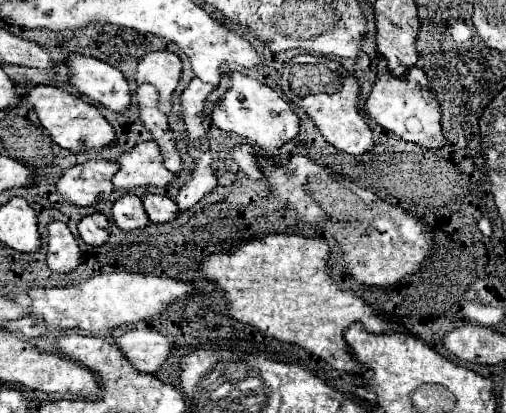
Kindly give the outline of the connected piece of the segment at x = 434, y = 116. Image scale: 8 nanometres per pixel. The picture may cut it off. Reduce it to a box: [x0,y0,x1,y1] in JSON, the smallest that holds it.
[365,60,447,148]

